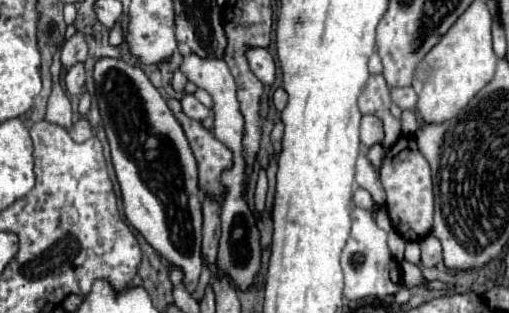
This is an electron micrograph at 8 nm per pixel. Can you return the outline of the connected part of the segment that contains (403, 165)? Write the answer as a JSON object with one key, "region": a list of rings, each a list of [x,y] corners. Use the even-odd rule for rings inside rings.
{"region":[[[402,135],[386,153],[380,167],[380,181],[386,191],[386,211],[396,233],[406,241],[420,241],[432,229],[434,215],[434,193],[430,165],[420,153],[414,135]]]}

